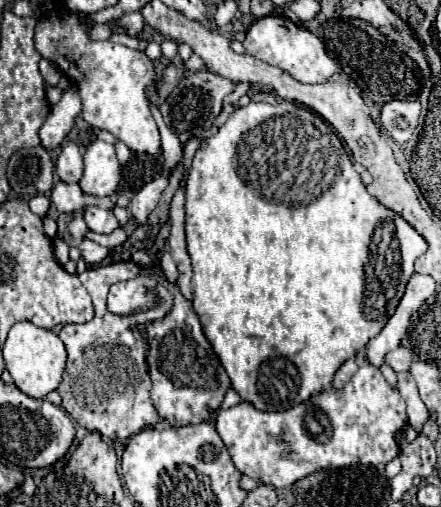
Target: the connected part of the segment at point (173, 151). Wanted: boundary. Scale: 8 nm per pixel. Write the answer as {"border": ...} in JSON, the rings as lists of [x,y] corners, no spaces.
{"border":[[[152,105],[152,115],[154,115],[154,119],[156,119],[158,125],[160,125],[160,135],[162,135],[162,155],[164,155],[164,159],[166,159],[166,165],[168,165],[170,169],[174,169],[174,167],[180,163],[180,159],[182,159],[182,145],[180,145],[178,137],[164,125],[162,115],[160,115],[160,111],[158,111],[156,105]]]}

